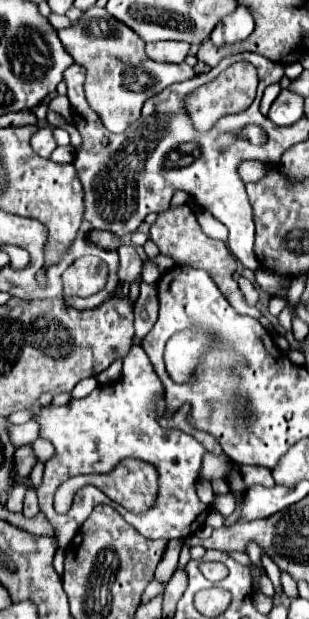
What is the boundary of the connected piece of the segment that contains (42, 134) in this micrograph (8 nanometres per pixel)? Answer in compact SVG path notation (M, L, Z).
M49 127L39 129L39 131L31 137L31 147L33 147L33 151L35 151L37 155L41 155L41 157L51 157L53 149L57 147L55 141L53 141L51 129L49 129Z

